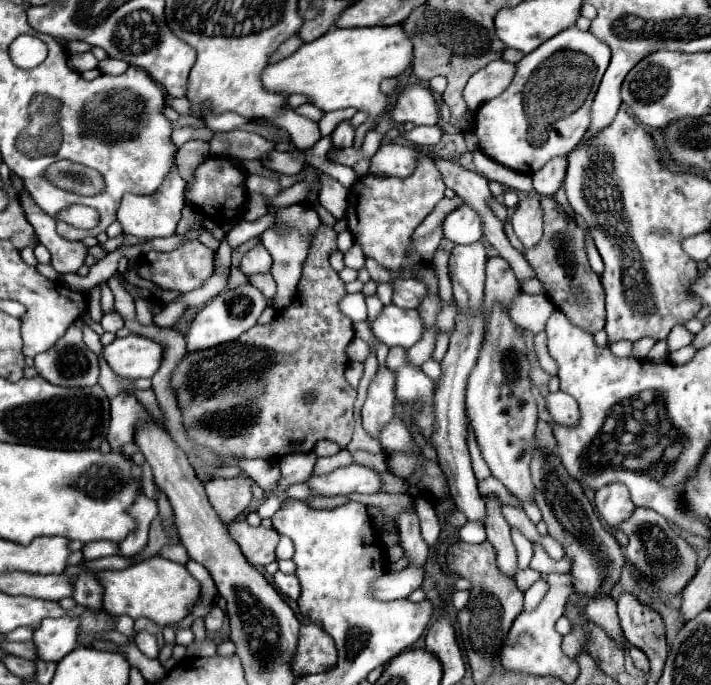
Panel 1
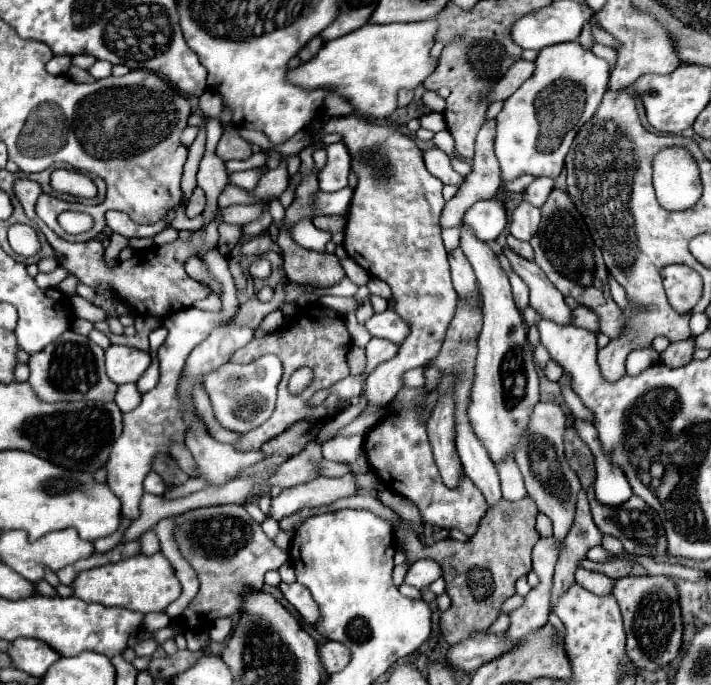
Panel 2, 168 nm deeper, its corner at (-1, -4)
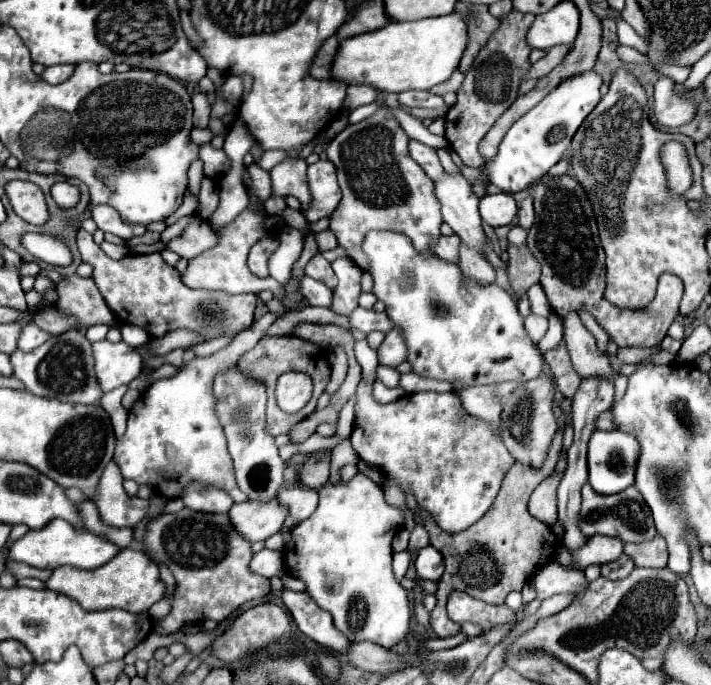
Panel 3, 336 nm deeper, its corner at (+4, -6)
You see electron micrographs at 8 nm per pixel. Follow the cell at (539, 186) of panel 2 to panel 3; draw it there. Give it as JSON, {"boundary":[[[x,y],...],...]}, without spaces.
{"boundary":[[[531,196],[521,202],[519,214],[517,214],[517,224],[523,230],[529,230],[531,228],[531,224],[533,224],[533,200],[531,200]]]}

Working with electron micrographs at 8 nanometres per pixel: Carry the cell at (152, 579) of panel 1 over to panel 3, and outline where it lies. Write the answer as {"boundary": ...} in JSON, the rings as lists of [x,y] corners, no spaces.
{"boundary":[[[133,548],[121,550],[113,560],[109,560],[105,566],[99,566],[97,570],[59,566],[57,570],[51,572],[49,580],[45,582],[45,588],[71,596],[85,610],[121,608],[137,614],[149,610],[155,602],[163,598],[165,592],[165,584],[159,578],[159,566],[143,550],[133,550]]]}

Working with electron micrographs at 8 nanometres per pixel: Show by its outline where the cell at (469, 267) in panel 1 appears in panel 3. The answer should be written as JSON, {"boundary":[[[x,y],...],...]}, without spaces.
{"boundary":[[[455,234],[453,236],[439,236],[433,252],[447,262],[457,262],[459,260],[459,238]]]}

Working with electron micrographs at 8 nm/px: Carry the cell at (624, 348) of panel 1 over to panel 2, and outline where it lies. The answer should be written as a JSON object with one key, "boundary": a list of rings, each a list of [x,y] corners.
{"boundary":[[[642,348],[642,350],[632,350],[626,358],[626,372],[628,374],[640,374],[642,370],[646,370],[648,366],[658,362],[658,352],[654,352],[654,348]]]}

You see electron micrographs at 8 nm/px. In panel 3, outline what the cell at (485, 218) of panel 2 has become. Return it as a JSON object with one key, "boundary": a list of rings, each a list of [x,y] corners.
{"boundary":[[[499,192],[495,196],[487,194],[479,202],[479,212],[489,226],[493,228],[505,226],[505,224],[511,224],[513,218],[517,216],[517,202],[513,194],[505,194],[505,192]]]}

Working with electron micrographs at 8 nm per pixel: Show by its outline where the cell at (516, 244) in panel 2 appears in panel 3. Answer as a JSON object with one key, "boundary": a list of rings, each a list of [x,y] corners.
{"boundary":[[[509,244],[507,248],[509,252],[509,282],[511,282],[511,288],[515,292],[515,296],[523,296],[533,284],[539,282],[539,276],[541,276],[541,264],[533,258],[531,250],[527,250],[527,246],[521,246],[521,248],[513,248]]]}

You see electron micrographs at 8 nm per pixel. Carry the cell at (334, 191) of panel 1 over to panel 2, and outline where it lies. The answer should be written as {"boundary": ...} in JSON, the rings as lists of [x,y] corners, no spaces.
{"boundary":[[[342,142],[326,146],[326,152],[328,152],[328,164],[318,174],[320,190],[322,192],[338,192],[348,186],[350,154]]]}

